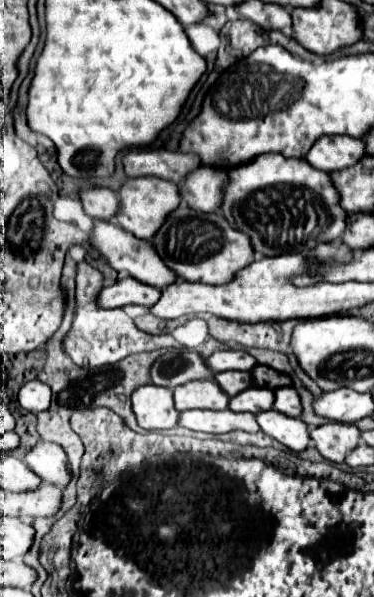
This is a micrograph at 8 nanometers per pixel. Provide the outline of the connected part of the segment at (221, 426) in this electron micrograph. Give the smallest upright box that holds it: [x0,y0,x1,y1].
[179,409,261,433]

